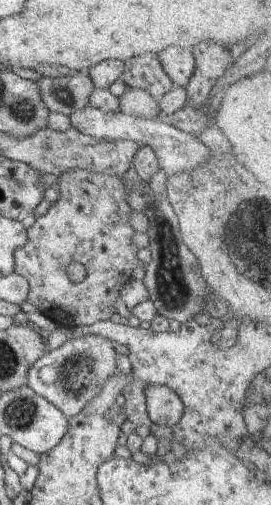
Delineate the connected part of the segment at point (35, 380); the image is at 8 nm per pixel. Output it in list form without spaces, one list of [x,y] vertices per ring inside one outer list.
[[[99,335],[67,340],[57,349],[45,352],[27,371],[26,385],[54,404],[68,419],[79,414],[97,396],[107,378],[118,371],[117,353],[112,341]]]

